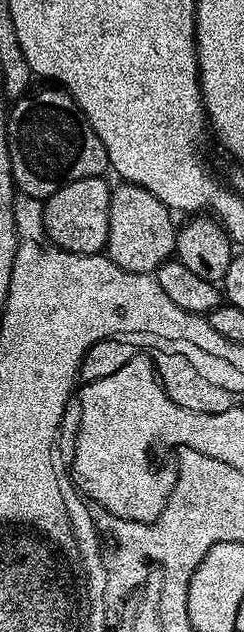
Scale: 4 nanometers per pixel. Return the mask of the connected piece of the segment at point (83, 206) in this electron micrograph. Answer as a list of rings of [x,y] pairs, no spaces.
[[[102,176],[83,177],[79,181],[71,181],[63,185],[57,192],[44,200],[45,212],[43,221],[45,222],[44,238],[53,243],[56,247],[63,248],[76,255],[100,255],[105,250],[107,241],[107,229],[109,228],[109,196],[111,194],[110,184],[105,184],[106,180]]]

